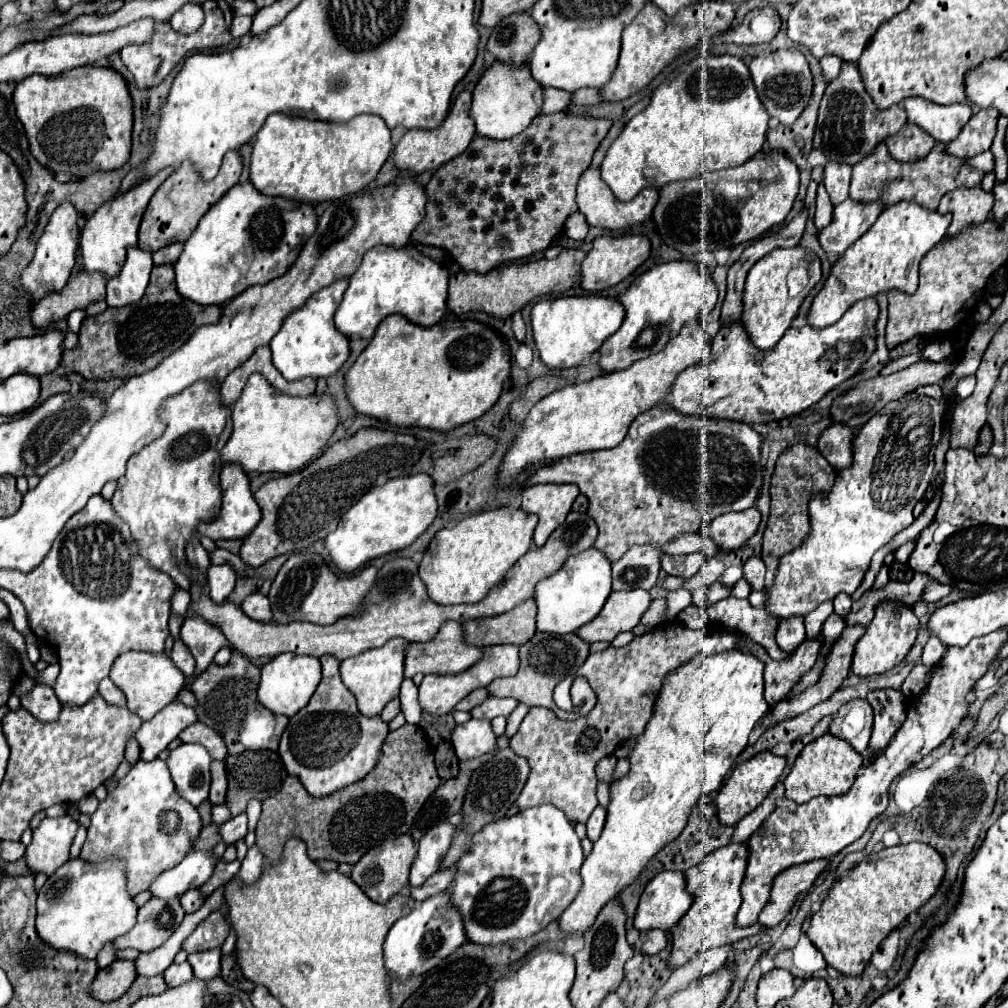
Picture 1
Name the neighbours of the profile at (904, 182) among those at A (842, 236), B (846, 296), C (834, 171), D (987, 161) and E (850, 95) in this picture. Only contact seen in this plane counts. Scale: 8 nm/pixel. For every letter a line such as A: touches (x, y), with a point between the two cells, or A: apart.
A: touches (868, 201)
B: touches (912, 201)
C: touches (850, 181)
D: touches (973, 166)
E: touches (870, 152)

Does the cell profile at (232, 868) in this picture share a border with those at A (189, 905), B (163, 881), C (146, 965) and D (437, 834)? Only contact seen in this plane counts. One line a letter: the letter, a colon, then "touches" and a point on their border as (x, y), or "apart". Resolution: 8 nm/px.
A: touches (200, 893)
B: touches (211, 874)
C: touches (213, 891)
D: apart

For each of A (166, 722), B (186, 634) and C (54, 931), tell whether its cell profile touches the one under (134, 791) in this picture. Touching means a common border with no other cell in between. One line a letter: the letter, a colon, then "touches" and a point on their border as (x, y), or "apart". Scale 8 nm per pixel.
A: touches (148, 760)
B: apart
C: touches (111, 859)

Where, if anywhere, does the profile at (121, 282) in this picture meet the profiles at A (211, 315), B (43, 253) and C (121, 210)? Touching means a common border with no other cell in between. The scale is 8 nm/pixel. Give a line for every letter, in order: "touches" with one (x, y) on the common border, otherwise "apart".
A: touches (140, 298)
B: apart
C: touches (124, 261)

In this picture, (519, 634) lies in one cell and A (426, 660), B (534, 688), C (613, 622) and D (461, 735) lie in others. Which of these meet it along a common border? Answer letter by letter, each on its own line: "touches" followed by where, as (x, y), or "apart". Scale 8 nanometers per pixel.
A: touches (466, 642)
B: touches (528, 640)
C: apart
D: apart

